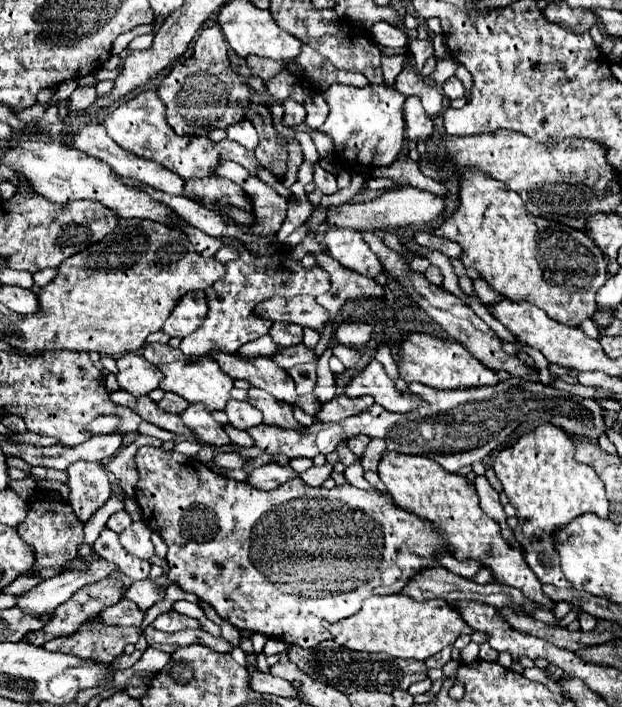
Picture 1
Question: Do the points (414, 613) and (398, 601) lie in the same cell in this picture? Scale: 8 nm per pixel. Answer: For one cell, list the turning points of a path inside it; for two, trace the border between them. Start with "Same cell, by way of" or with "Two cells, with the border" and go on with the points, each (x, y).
Same cell, by way of (406, 606)

